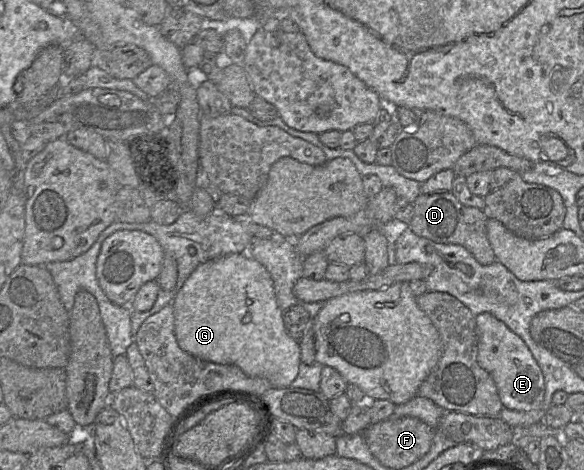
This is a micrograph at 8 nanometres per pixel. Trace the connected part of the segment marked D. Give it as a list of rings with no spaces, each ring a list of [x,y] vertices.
[[[451,191],[421,193],[413,202],[413,206],[414,214],[409,227],[416,235],[436,243],[461,245],[482,265],[489,265],[496,261],[487,237],[488,217],[483,210],[463,205]]]

